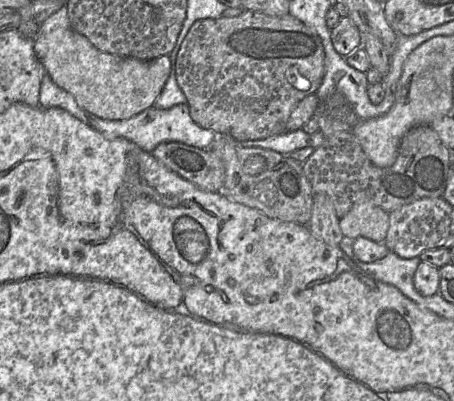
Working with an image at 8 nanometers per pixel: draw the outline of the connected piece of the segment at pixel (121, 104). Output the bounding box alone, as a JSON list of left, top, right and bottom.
[34,5,170,120]

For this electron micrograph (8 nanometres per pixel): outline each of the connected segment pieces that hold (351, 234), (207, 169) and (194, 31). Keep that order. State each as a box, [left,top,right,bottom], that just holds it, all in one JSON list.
[[339,202,389,242],[151,141,225,192],[176,10,325,141]]

